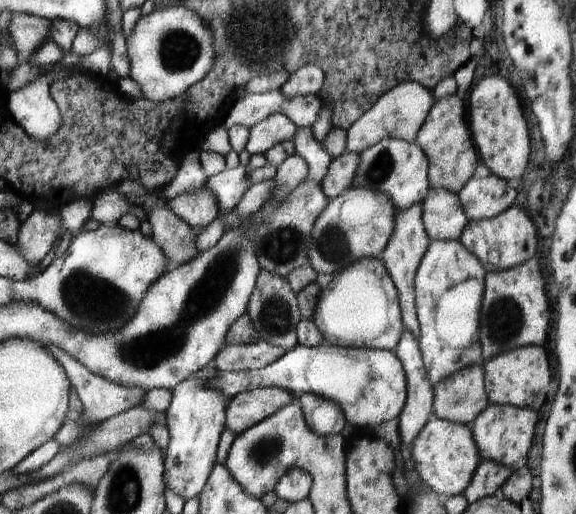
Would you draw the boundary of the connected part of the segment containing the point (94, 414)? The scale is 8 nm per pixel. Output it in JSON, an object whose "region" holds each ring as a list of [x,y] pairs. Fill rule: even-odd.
{"region":[[[49,345],[47,349],[59,362],[59,365],[63,366],[70,384],[77,392],[84,407],[79,419],[75,419],[75,421],[65,421],[61,429],[55,434],[55,437],[53,437],[59,445],[69,445],[71,440],[77,439],[77,437],[85,431],[87,425],[97,425],[110,417],[125,413],[128,409],[143,405],[143,399],[145,399],[145,393],[147,393],[147,391],[143,391],[143,389],[139,389],[139,387],[125,387],[125,385],[119,385],[119,383],[115,383],[115,381],[109,381],[109,379],[91,373],[87,367],[79,363],[77,359],[71,357],[69,353],[65,353],[63,349],[59,349],[57,345]]]}

